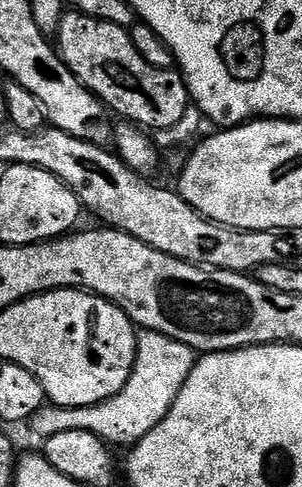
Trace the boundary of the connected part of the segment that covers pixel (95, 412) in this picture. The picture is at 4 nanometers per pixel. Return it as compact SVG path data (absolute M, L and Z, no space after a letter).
M143 329L138 333L137 362L121 391L88 407L60 407L46 403L30 417L28 427L39 439L61 435L64 431L88 431L106 442L107 446L133 447L164 419L164 415L168 415L168 411L172 411L172 403L176 403L180 387L184 387L188 375L192 375L195 360L196 351L192 347L168 335Z

